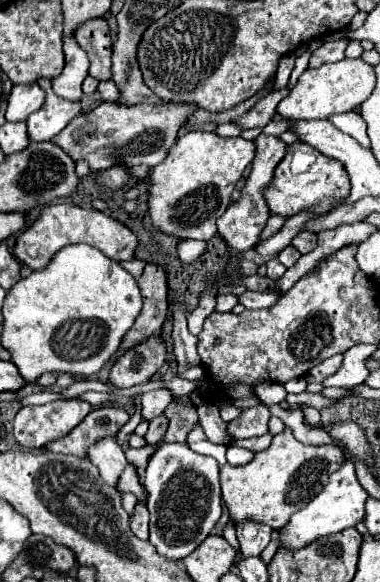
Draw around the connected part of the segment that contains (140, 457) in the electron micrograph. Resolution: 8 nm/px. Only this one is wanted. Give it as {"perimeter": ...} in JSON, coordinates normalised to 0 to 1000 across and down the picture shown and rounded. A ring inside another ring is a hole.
{"perimeter":[[[413,763],[382,766],[382,770],[334,770],[334,777],[329,777],[334,790],[345,790],[350,801],[361,801],[361,811],[366,811],[371,825],[376,825],[376,814],[382,814],[387,790],[392,790],[392,784],[408,777],[408,770],[413,770]]]}

